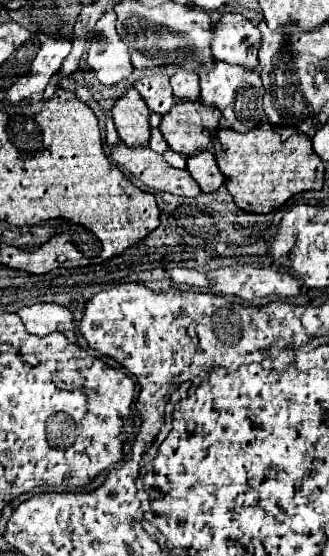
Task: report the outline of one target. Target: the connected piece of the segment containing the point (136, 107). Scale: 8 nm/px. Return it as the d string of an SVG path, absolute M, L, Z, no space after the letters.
M129 89L125 97L121 97L113 111L111 117L115 121L117 133L121 141L129 147L145 147L149 145L151 139L151 125L149 125L149 107L145 101L141 101L141 95L137 89Z

